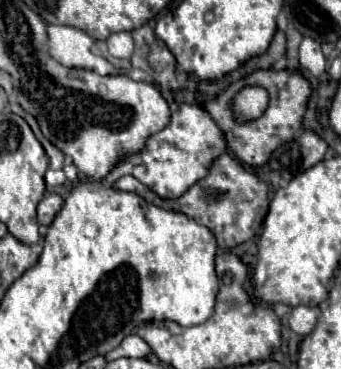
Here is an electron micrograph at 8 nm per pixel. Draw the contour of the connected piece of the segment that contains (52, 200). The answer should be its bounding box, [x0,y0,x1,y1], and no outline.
[38,193,64,225]

